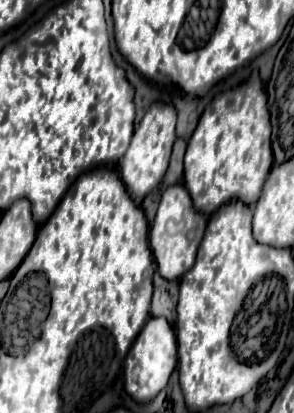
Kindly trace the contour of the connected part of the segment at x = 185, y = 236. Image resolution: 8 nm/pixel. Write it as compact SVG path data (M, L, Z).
M175 184L163 192L163 198L159 202L159 210L149 234L149 244L157 262L157 270L163 278L181 280L183 274L191 270L205 226L207 226L207 218L203 214L197 214L197 210L193 210L193 202L183 184Z

